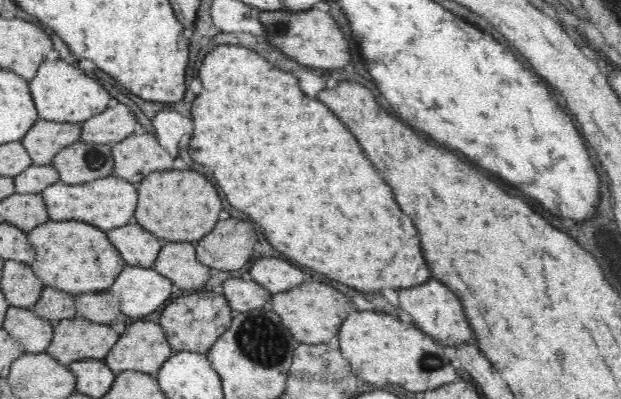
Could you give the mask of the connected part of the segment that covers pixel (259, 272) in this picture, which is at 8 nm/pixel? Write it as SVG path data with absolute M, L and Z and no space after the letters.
M278 258L256 259L248 272L253 282L272 294L286 292L288 288L294 288L296 284L304 282L304 274L300 268Z

